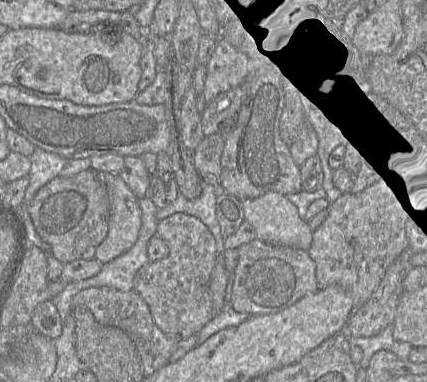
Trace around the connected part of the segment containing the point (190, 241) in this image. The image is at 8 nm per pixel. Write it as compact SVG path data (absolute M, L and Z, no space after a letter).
M175 213L159 221L156 235L168 244L169 255L140 268L133 281L133 290L147 303L162 332L180 339L188 338L215 316L209 281L218 255L216 241L200 219L185 213Z

